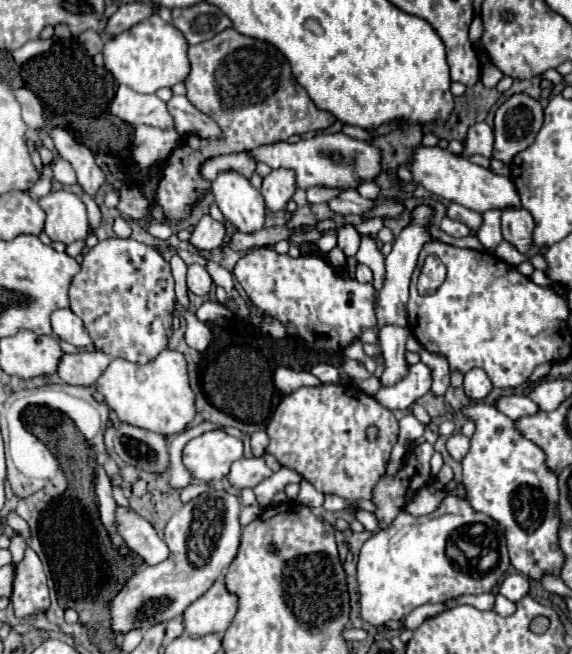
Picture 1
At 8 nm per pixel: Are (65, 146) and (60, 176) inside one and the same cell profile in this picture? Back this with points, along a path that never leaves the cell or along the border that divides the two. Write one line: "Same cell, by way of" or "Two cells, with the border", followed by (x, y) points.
Two cells, with the border (58, 156), (60, 156), (60, 158), (63, 158), (64, 160), (67, 160), (72, 165), (72, 168), (76, 171), (77, 183)

